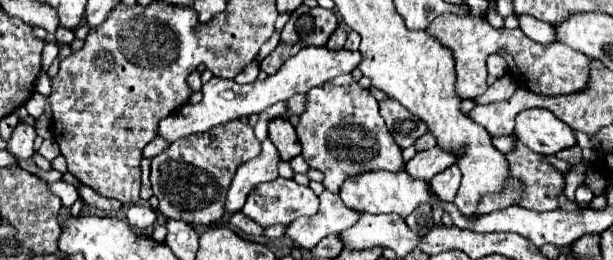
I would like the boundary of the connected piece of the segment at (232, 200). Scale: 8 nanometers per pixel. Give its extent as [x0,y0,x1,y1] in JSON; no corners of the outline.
[225,139,281,213]

